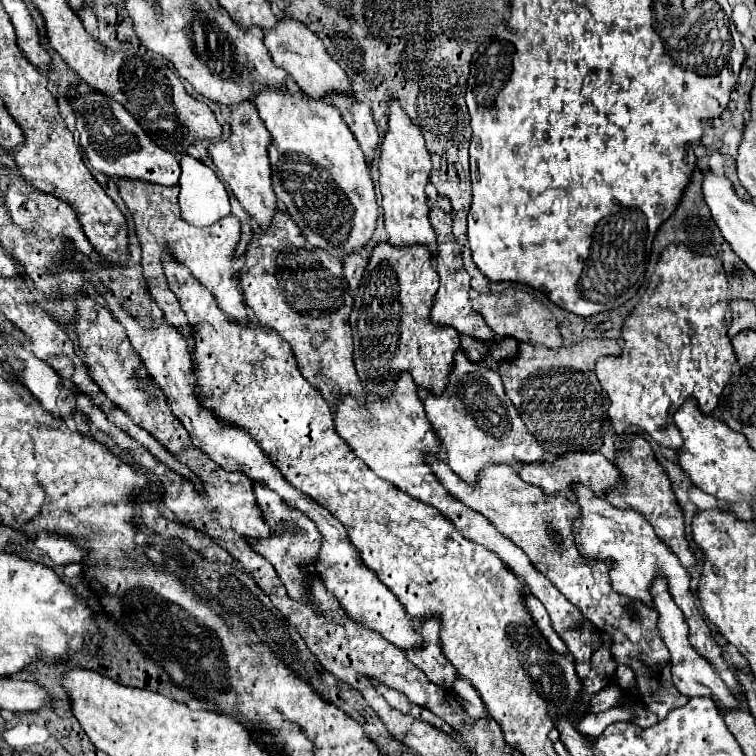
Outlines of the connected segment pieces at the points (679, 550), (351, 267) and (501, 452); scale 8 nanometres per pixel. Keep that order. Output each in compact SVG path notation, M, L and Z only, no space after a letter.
M634 435L632 441L630 441L630 447L618 451L616 467L624 475L624 483L628 483L628 487L624 487L624 491L608 491L606 501L612 503L618 509L634 509L640 515L644 515L652 523L656 535L668 547L674 549L674 553L682 561L682 565L690 571L696 565L696 559L694 559L694 553L692 553L692 549L688 545L688 539L686 539L684 513L682 513L682 507L676 501L676 495L672 491L672 485L670 485L670 479L664 471L664 467L656 461L656 457L650 449L650 443L644 437Z
M358 253L350 255L350 257L344 261L344 277L348 279L348 283L350 283L352 289L358 289L366 265L368 265L368 261L366 261L364 257L360 257Z
M464 351L456 353L448 389L440 397L420 389L420 399L442 441L446 463L456 475L460 475L462 481L474 485L480 471L490 463L504 463L514 469L526 463L546 463L544 449L528 433L520 413L506 397L498 371L468 363L468 359L464 359Z

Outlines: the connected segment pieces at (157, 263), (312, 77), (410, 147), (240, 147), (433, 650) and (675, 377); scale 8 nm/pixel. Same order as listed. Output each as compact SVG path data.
M118 179L118 189L120 189L120 195L122 195L128 211L132 213L132 219L136 225L136 235L138 235L140 247L142 247L142 269L144 269L144 279L148 283L148 291L150 291L152 299L158 303L166 321L174 329L178 329L184 339L188 339L188 341L194 339L194 327L192 327L192 323L188 323L184 311L180 309L176 295L168 287L168 281L166 281L166 275L162 269L164 253L170 253L174 257L174 261L178 261L190 269L190 273L216 297L218 307L228 315L230 321L236 321L236 323L250 321L250 311L244 303L242 291L234 283L236 271L232 267L234 251L240 241L240 221L234 215L228 215L212 227L196 229L196 227L184 223L184 219L180 219L180 209L176 207L176 187Z
M284 17L282 21L278 21L276 31L264 31L264 45L268 47L274 65L286 69L292 75L292 79L298 83L298 87L312 99L326 99L332 93L344 93L344 95L352 93L346 73L340 69L340 65L334 59L330 59L322 41L302 23Z
M390 101L388 115L390 129L384 135L380 145L380 191L382 191L382 209L388 243L394 247L410 247L410 245L426 245L430 247L432 257L436 257L434 249L434 229L428 221L428 197L424 193L426 183L430 181L432 161L424 147L422 131L412 125L408 115L402 111L398 101Z
M240 103L232 109L232 135L226 141L216 141L208 147L212 161L220 173L220 179L232 189L244 211L260 225L260 229L268 229L272 217L278 211L276 193L272 191L272 169L268 161L268 145L272 143L272 135L264 127L258 111L252 103Z
M424 623L424 627L416 629L424 635L424 643L428 643L428 647L424 647L424 651L406 651L408 661L420 667L432 683L446 687L448 691L454 679L458 679L458 675L452 663L448 663L448 659L444 659L440 651L440 637L438 637L440 627L436 627L436 623Z
M672 243L668 251L662 251L656 279L658 283L650 283L642 303L624 323L622 355L600 359L596 377L610 397L608 415L616 435L638 427L662 447L680 451L684 441L672 415L690 397L696 399L704 415L712 415L736 363L726 335L732 321L728 277L718 257L692 255L688 247Z

